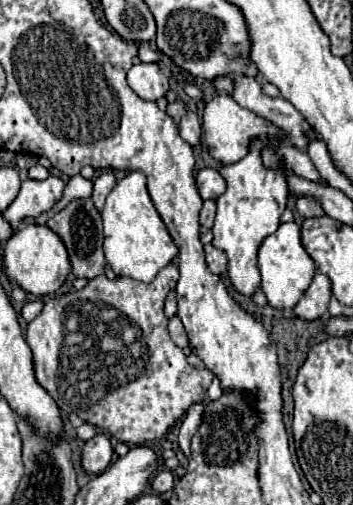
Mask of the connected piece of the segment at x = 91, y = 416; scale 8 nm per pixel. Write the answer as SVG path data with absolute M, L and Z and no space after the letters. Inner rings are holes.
M169 263L151 283L141 283L129 277L117 277L111 281L105 275L99 275L81 291L63 293L45 303L39 317L29 323L25 339L33 351L35 377L39 385L49 391L65 415L77 413L83 421L93 423L95 427L111 433L117 441L133 447L161 439L191 403L205 397L207 387L213 381L211 371L191 367L183 351L167 333L163 303L167 293L175 289L177 281L179 269L175 263Z

